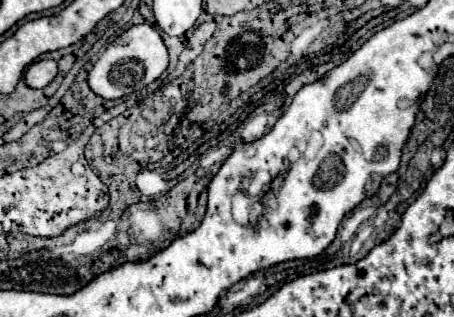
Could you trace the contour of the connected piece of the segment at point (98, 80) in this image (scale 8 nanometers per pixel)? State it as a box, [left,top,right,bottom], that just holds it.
[88,24,168,100]

